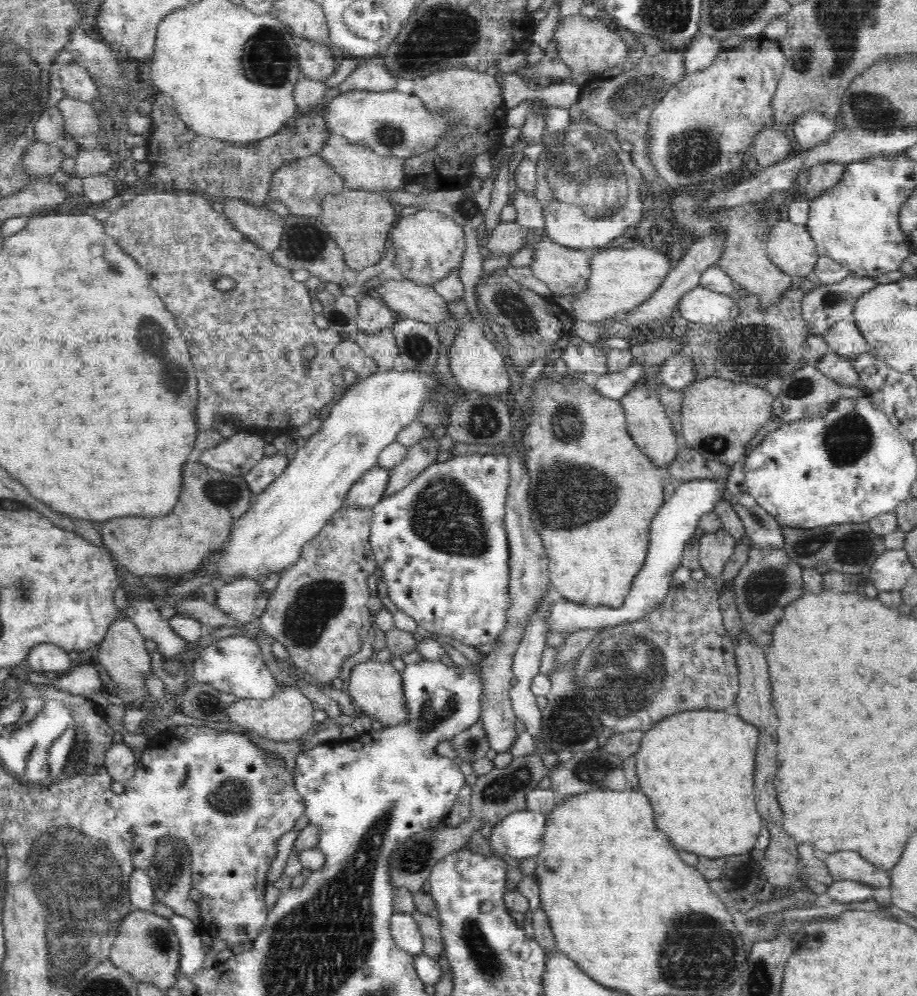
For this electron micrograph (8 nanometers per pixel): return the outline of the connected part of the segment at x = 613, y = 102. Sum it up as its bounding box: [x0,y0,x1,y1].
[568,48,686,193]

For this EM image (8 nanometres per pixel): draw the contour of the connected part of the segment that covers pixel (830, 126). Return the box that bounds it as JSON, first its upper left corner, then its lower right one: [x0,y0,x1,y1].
[793,111,839,150]

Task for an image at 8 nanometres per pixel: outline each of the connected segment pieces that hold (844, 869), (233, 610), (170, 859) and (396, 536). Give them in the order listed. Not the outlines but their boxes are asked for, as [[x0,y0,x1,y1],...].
[[824,852,890,889],[213,576,269,622],[147,837,201,926],[370,454,510,646]]

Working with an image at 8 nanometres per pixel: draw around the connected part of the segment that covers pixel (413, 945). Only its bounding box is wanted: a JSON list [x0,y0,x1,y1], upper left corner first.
[389,913,423,956]

